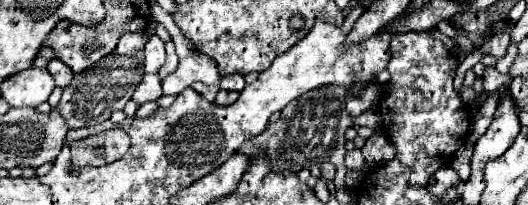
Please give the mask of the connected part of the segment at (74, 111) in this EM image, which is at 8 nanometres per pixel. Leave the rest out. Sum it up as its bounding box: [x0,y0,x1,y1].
[58,30,150,128]

